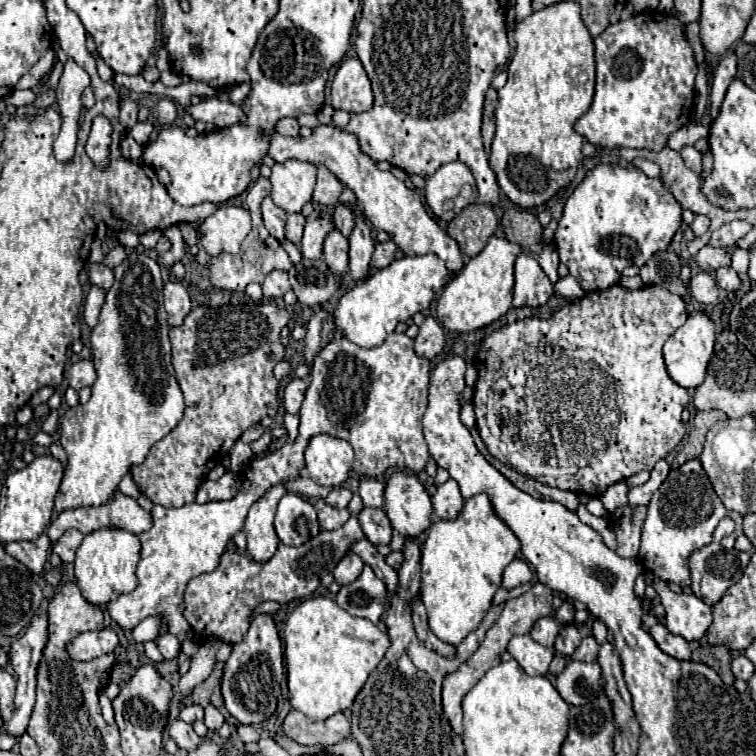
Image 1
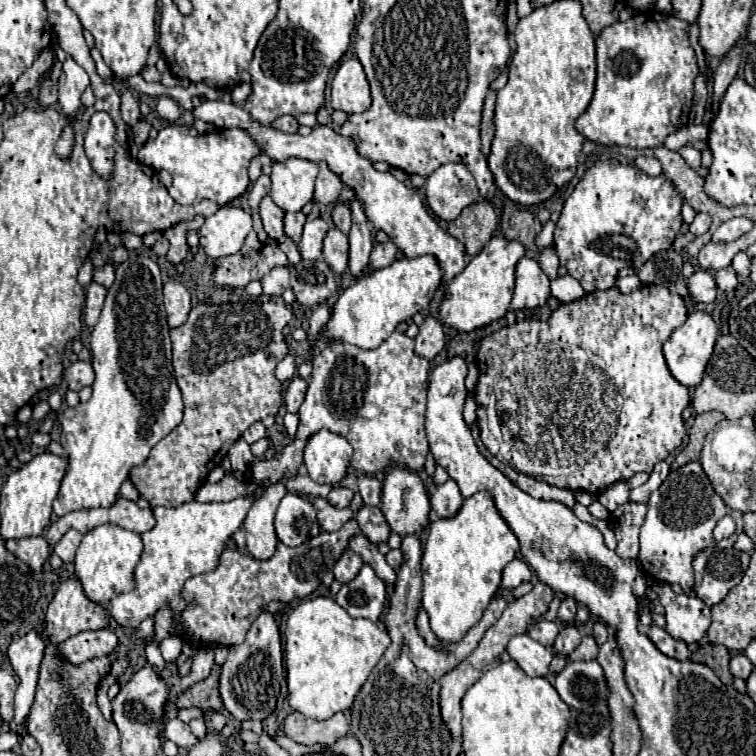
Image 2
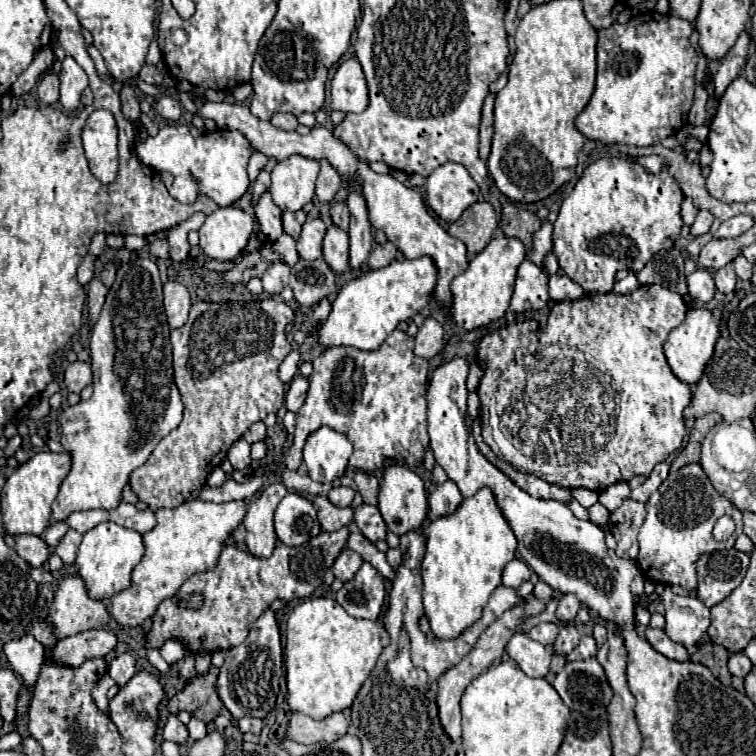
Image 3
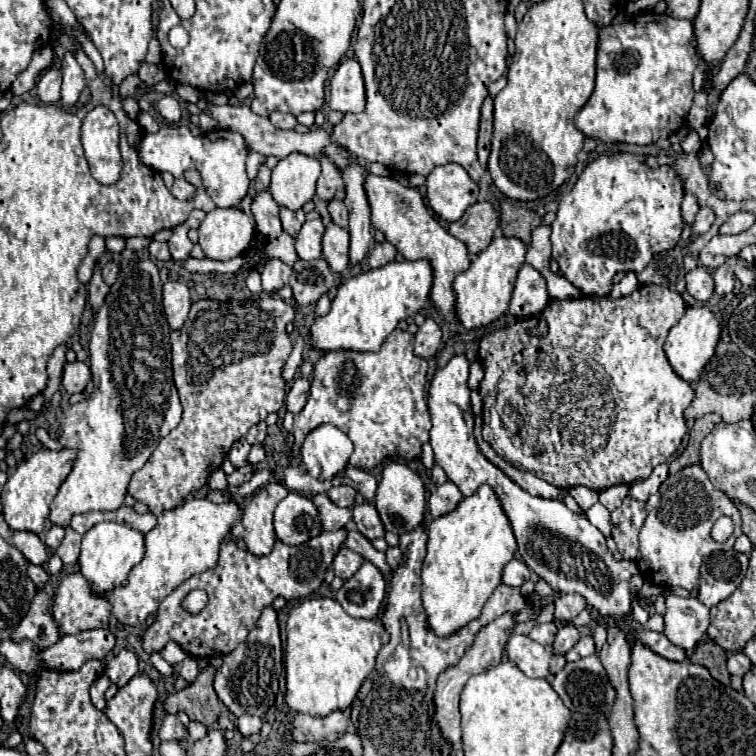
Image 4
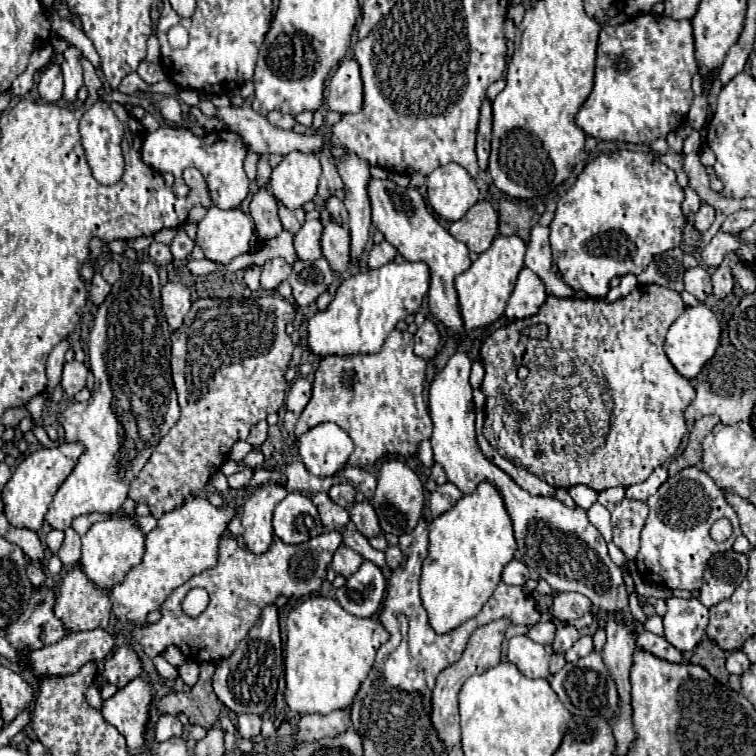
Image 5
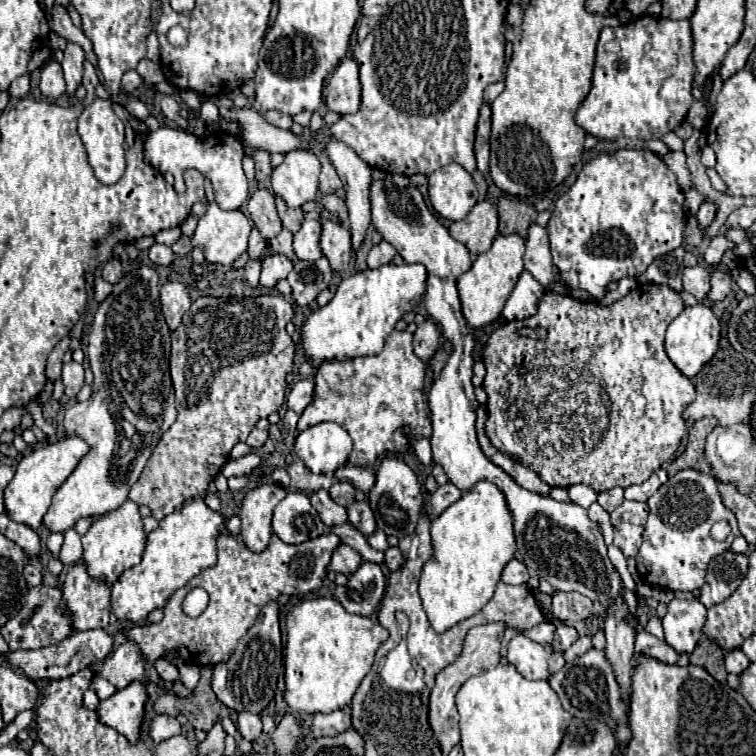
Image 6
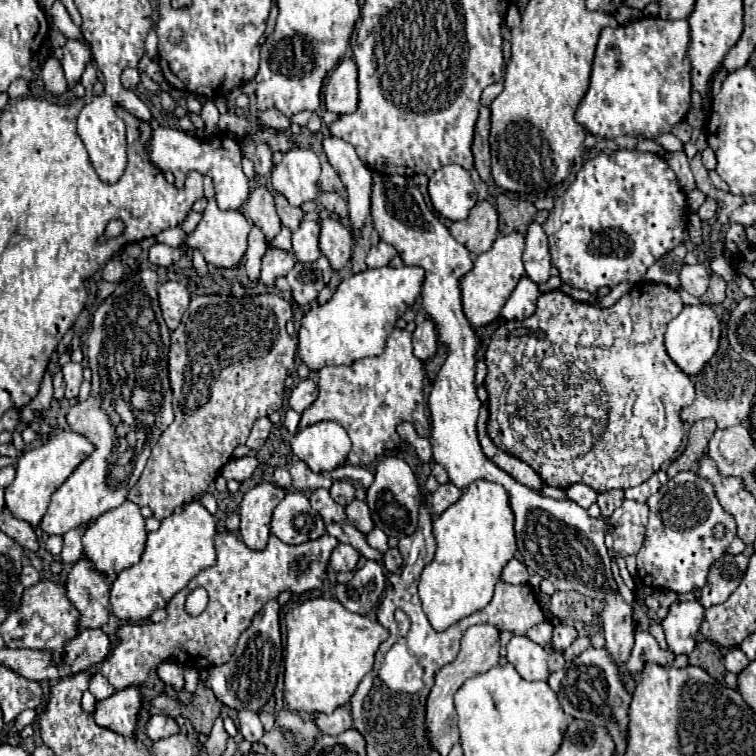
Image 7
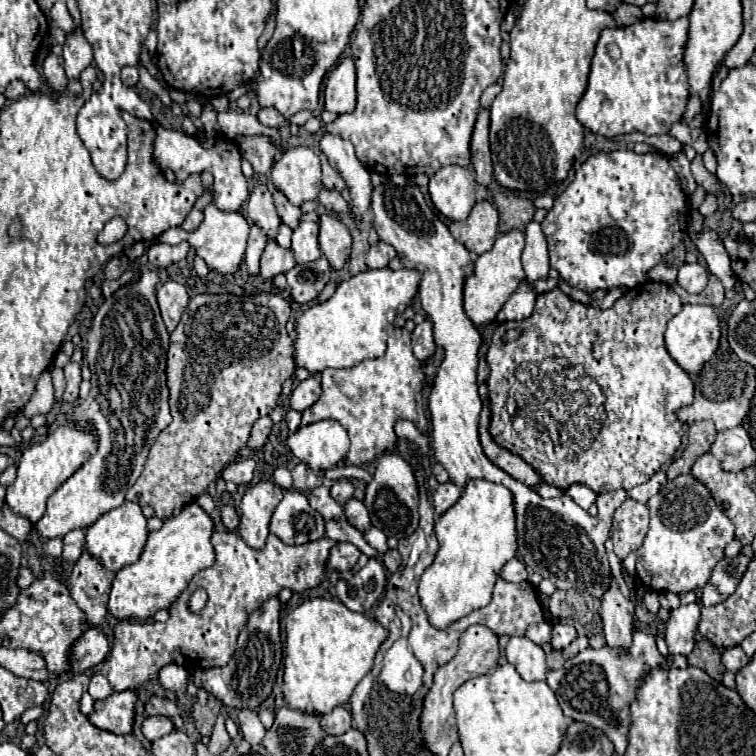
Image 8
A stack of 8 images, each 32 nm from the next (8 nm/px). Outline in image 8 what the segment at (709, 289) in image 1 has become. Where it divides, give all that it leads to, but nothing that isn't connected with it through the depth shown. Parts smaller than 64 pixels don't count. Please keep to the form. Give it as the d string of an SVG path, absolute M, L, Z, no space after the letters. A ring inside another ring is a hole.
M684 264L678 272L678 284L690 292L690 294L700 294L706 284L708 284L708 268L704 268L702 264Z

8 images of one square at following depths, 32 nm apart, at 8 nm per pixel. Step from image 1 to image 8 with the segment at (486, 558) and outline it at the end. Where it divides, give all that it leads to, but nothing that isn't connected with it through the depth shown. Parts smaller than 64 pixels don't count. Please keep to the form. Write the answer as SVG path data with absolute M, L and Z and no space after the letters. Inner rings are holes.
M470 480L460 500L436 520L434 534L438 538L438 552L434 562L424 570L420 578L418 596L422 600L422 608L426 610L430 624L438 630L444 630L456 620L468 616L470 612L484 608L492 600L492 588L500 576L502 566L516 554L516 518L510 490L502 484L494 484L488 480Z

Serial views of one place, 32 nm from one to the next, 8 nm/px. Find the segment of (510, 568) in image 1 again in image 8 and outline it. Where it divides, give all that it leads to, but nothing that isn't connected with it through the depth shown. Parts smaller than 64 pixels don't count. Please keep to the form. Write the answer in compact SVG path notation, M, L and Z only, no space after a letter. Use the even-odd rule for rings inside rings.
M512 558L510 562L506 562L506 566L502 568L502 574L500 576L504 580L508 580L508 582L514 582L514 584L528 580L528 574L526 574L524 564L520 560L516 560L516 558Z

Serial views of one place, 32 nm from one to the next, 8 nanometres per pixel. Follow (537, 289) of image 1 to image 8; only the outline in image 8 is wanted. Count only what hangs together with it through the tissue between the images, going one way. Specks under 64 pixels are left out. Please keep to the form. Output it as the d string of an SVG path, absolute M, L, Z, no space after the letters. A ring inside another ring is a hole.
M524 280L520 288L510 296L510 300L504 304L504 308L498 312L498 322L506 320L524 320L534 312L534 302L536 302L536 290L534 284Z

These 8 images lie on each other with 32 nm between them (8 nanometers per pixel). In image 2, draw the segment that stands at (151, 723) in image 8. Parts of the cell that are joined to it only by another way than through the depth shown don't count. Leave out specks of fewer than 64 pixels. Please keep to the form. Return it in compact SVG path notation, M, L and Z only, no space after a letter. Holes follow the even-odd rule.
M178 718L168 720L168 724L164 726L164 736L166 736L168 740L176 742L176 744L182 746L182 748L188 748L188 750L198 742L198 738L190 732L190 726L184 724L184 722L178 720Z

